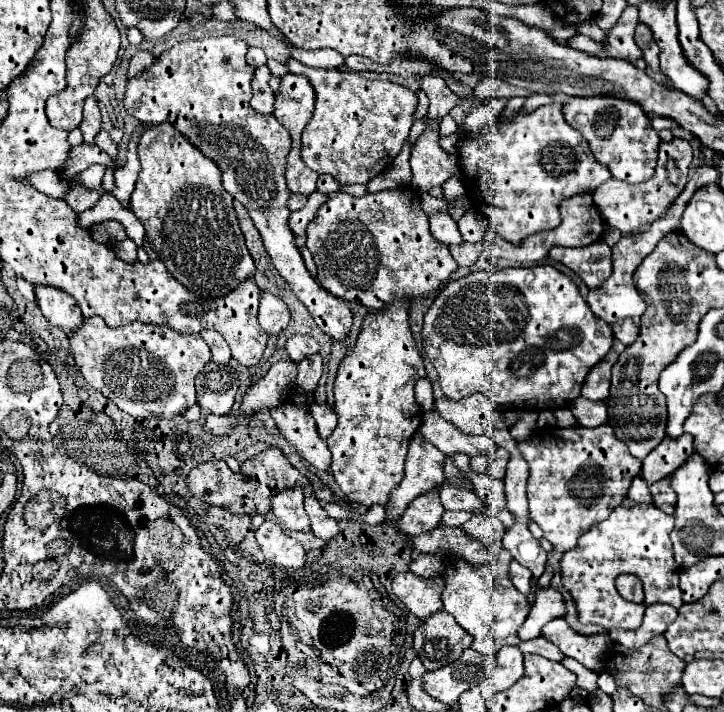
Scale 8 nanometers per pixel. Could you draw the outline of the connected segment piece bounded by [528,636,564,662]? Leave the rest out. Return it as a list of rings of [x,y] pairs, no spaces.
[[[542,636],[536,638],[536,640],[530,640],[528,644],[530,644],[530,652],[532,654],[542,654],[542,656],[546,656],[550,660],[556,660],[556,662],[564,660],[564,654],[560,654],[560,650],[556,650],[556,646],[552,646],[552,642],[548,642]]]

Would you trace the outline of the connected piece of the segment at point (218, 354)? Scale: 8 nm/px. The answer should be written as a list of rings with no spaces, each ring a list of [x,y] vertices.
[[[203,330],[200,335],[212,350],[212,360],[216,364],[228,364],[230,348],[221,334],[215,330]]]

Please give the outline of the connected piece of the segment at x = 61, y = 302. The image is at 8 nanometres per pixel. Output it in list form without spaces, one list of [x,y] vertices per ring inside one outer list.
[[[36,286],[36,298],[42,314],[52,326],[62,328],[66,334],[76,332],[84,324],[84,316],[70,294],[52,286]]]

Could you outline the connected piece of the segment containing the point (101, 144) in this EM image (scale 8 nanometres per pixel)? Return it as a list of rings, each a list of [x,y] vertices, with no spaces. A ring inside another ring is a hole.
[[[100,132],[98,136],[96,136],[96,146],[100,148],[100,150],[104,150],[106,154],[110,154],[110,158],[116,158],[116,152],[118,152],[118,146],[110,140],[110,136],[108,136],[108,132]]]

